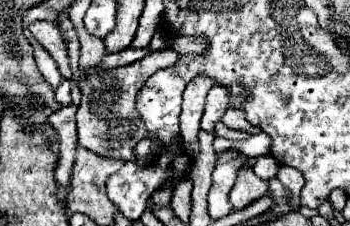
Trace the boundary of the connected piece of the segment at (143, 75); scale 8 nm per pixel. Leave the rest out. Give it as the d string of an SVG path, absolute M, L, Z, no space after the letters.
M171 47L161 51L149 51L141 60L119 67L119 69L107 69L107 71L91 71L87 79L79 81L83 99L77 109L77 145L89 149L95 155L109 157L109 159L123 159L133 161L135 153L133 147L139 139L147 137L145 127L139 121L139 113L135 109L135 97L145 81L161 67L169 67L179 59L178 53Z

